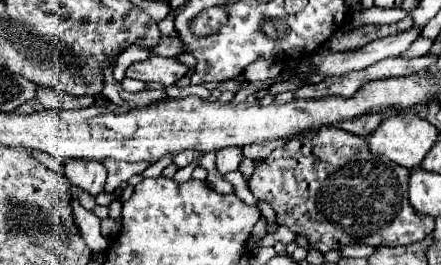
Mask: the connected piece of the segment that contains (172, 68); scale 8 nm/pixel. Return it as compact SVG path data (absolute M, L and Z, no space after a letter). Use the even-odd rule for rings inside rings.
M151 56L143 62L137 62L127 68L127 78L145 80L145 82L161 82L165 86L175 84L189 72L189 66L179 62L177 58L161 58Z

